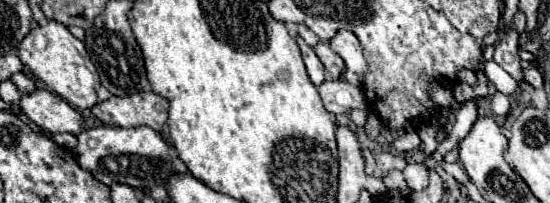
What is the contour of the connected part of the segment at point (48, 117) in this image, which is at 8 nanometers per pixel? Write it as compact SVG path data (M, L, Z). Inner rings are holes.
M35 89L35 93L23 95L19 105L23 113L43 131L77 135L85 129L81 113L47 89Z

